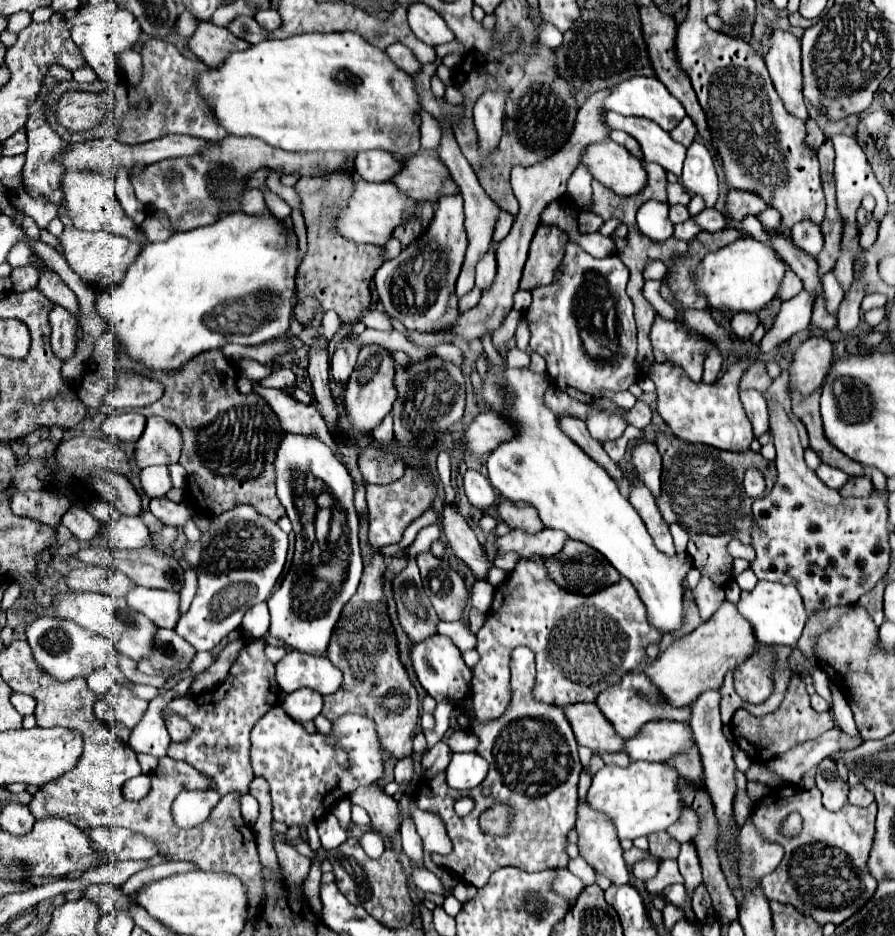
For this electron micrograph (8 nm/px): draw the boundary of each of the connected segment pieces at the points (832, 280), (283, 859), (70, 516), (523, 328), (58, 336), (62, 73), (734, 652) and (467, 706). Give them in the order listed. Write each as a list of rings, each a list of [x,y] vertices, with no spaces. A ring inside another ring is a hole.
[[[826,272],[822,276],[822,286],[824,286],[824,298],[826,298],[826,306],[828,306],[828,312],[836,314],[838,312],[838,306],[844,298],[844,290],[842,290],[842,284],[836,280],[834,272]]]
[[[272,830],[272,842],[274,842],[274,850],[278,854],[278,862],[282,864],[284,872],[286,872],[286,878],[290,880],[290,884],[300,884],[300,880],[304,880],[308,876],[310,858],[298,854],[286,842],[278,840],[278,832],[276,830]]]
[[[72,506],[64,518],[62,518],[64,526],[68,526],[68,530],[78,536],[80,540],[92,540],[100,534],[100,522],[94,520],[86,508],[76,508]]]
[[[522,318],[520,324],[518,324],[518,330],[516,330],[516,346],[518,346],[520,350],[526,350],[526,348],[528,348],[528,340],[530,340],[528,322],[526,322],[526,318]]]
[[[54,306],[50,312],[50,326],[52,326],[52,338],[50,346],[58,360],[66,362],[74,356],[74,332],[76,332],[76,318],[70,312],[64,312],[64,308]]]
[[[52,64],[52,66],[48,66],[48,72],[46,72],[46,76],[44,76],[42,88],[46,90],[46,88],[50,88],[54,82],[58,82],[58,80],[70,80],[70,78],[72,78],[72,72],[70,72],[68,68],[58,66],[58,64]]]
[[[726,600],[708,622],[702,622],[694,632],[676,638],[654,662],[644,668],[644,674],[660,690],[664,700],[672,704],[672,708],[682,708],[702,692],[720,688],[724,674],[746,662],[754,644],[756,640],[752,640],[752,628],[748,628],[748,622],[736,612],[736,606]]]
[[[520,646],[512,652],[510,671],[511,700],[500,718],[488,722],[474,718],[472,696],[466,696],[460,704],[462,712],[470,720],[472,734],[478,738],[476,752],[490,764],[486,780],[468,792],[476,804],[474,810],[466,818],[458,818],[454,814],[454,802],[462,798],[464,792],[448,790],[444,772],[434,780],[420,780],[416,792],[420,810],[440,814],[440,820],[446,824],[446,832],[452,840],[452,852],[446,856],[432,854],[432,862],[456,872],[476,888],[486,886],[492,872],[504,866],[514,866],[524,872],[542,872],[566,866],[566,834],[576,822],[576,786],[582,764],[578,760],[578,744],[572,736],[572,728],[568,728],[568,720],[564,720],[560,706],[550,706],[534,698],[536,668],[534,652],[530,648]],[[496,802],[512,808],[506,836],[484,834],[478,824],[478,816]]]

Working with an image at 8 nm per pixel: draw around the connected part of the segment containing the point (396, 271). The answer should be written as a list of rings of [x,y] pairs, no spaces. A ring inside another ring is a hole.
[[[462,194],[440,196],[430,226],[412,240],[398,258],[384,262],[374,276],[380,302],[388,316],[398,318],[408,330],[438,332],[450,328],[458,316],[454,284],[460,274],[468,236],[464,230]]]

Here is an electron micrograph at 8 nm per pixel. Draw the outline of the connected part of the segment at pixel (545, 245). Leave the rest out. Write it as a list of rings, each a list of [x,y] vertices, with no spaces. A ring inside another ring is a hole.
[[[538,226],[530,244],[526,268],[520,280],[522,290],[532,290],[536,286],[550,284],[556,268],[562,262],[564,244],[568,234],[558,226]]]

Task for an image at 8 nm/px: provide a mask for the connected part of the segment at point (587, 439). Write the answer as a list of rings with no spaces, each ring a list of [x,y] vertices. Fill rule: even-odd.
[[[562,414],[560,416],[560,428],[564,430],[564,434],[568,434],[588,456],[592,456],[594,462],[598,462],[616,482],[622,480],[622,472],[618,468],[618,464],[614,464],[608,454],[604,452],[602,444],[598,440],[594,440],[584,424],[582,418],[576,418],[576,416],[570,416],[570,414]]]

